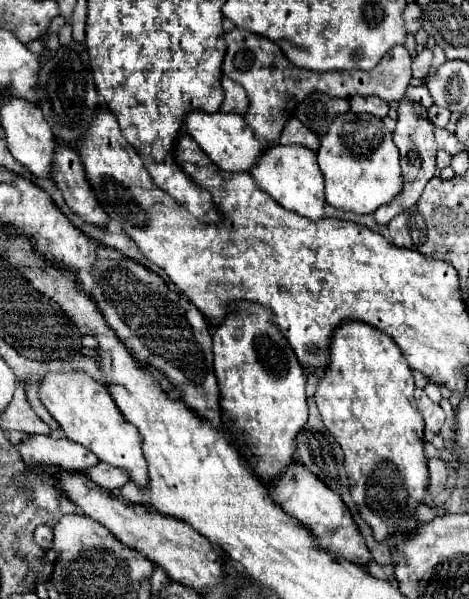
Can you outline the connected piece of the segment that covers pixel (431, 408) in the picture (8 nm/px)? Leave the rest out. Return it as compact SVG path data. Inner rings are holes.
M416 389L416 403L418 403L418 411L424 417L424 437L428 441L432 441L432 437L442 429L444 425L444 411L438 403L434 403L424 389Z

